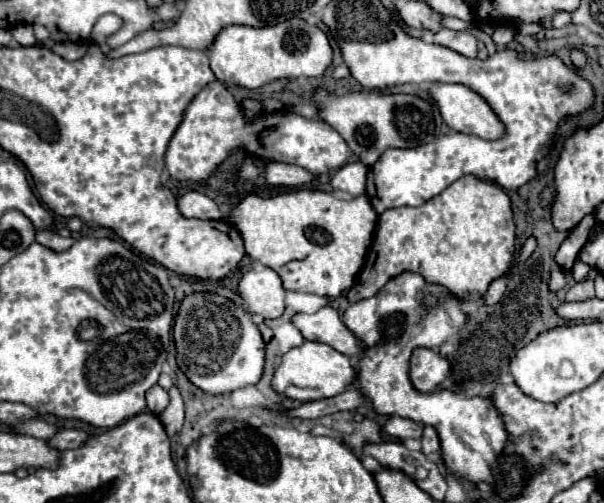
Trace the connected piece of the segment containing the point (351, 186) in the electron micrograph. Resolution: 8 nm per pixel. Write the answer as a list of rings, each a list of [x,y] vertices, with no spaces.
[[[348,163],[334,173],[334,177],[330,179],[330,185],[334,189],[342,189],[350,193],[352,197],[358,197],[366,193],[366,173],[368,173],[368,167],[364,163]]]

